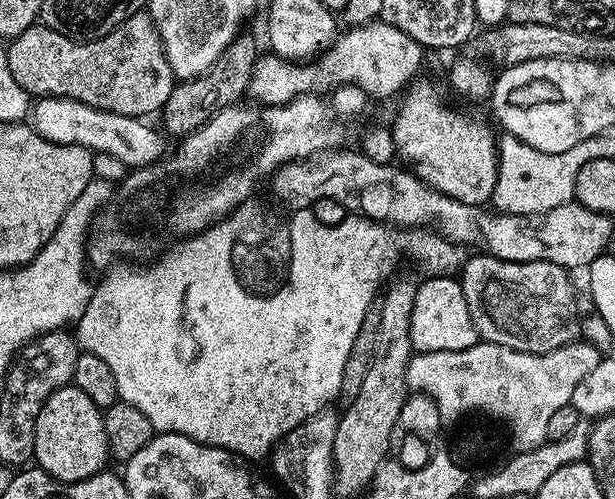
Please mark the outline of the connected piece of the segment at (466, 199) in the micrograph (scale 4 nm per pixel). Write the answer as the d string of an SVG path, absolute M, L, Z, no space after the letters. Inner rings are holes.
M431 82L418 83L419 91L407 102L393 125L395 148L412 162L410 165L431 166L430 185L458 202L479 206L492 197L497 184L498 160L497 134L483 122L472 126L451 126L451 118L435 110L439 98Z

